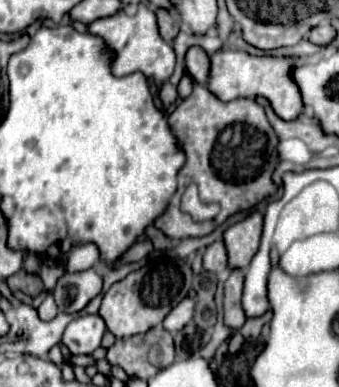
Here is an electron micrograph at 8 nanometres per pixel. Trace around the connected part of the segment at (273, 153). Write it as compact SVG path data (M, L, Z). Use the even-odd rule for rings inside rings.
M194 83L194 91L190 97L186 97L174 113L168 115L168 123L172 127L172 131L176 133L176 137L180 139L180 145L182 149L186 151L186 165L182 167L182 171L178 173L178 191L176 195L172 197L170 201L170 207L168 207L168 215L172 217L178 217L176 221L164 221L158 219L154 225L166 233L170 239L188 239L188 237L204 237L204 235L210 235L218 225L222 225L228 217L240 213L240 211L248 211L252 207L256 207L262 199L270 197L276 193L276 187L272 183L272 173L278 165L278 137L264 113L264 107L258 105L256 101L252 99L234 99L230 103L224 103L220 101L208 87L204 85L198 85ZM188 183L196 183L200 187L200 197L204 203L218 203L220 205L220 213L216 215L216 219L212 221L204 221L204 223L194 223L188 215L182 215L180 209L178 209L178 201L180 201L180 195L182 191L188 187Z

